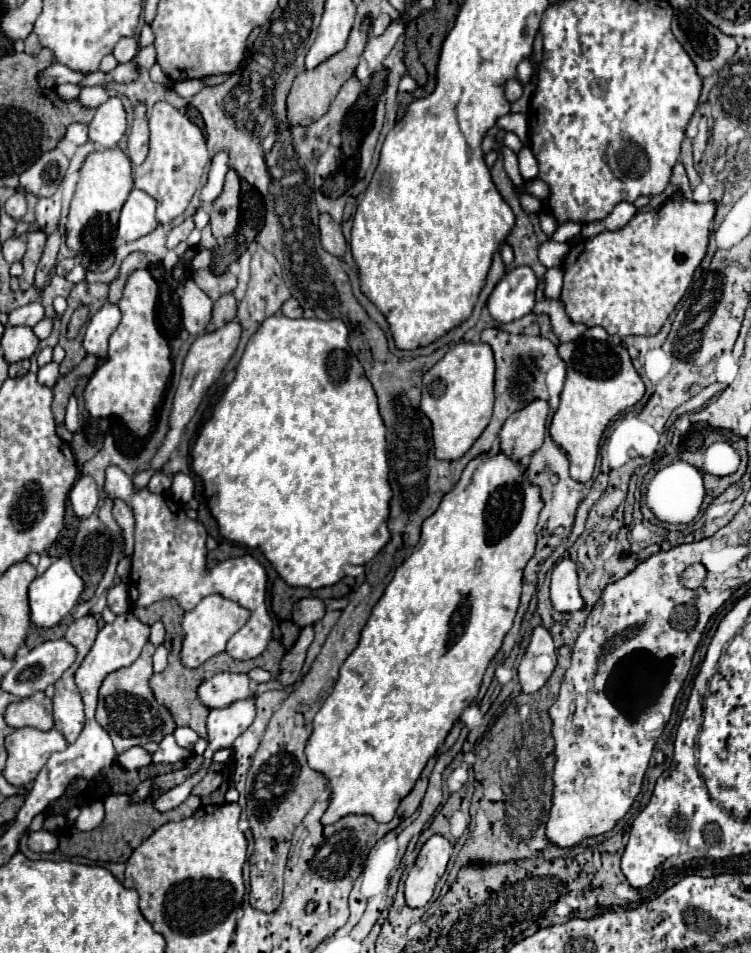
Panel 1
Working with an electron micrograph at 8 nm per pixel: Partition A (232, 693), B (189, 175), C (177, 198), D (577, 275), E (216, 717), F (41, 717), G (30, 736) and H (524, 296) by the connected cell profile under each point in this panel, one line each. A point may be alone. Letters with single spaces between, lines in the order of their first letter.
A
B C
D
E
F
G
H

